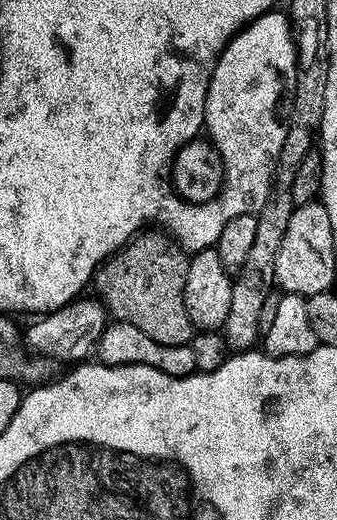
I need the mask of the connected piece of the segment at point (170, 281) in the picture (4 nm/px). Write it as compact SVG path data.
M140 231L119 250L118 253L111 254L102 265L95 271L93 278L93 289L96 289L98 300L102 301L103 306L107 308L108 314L114 320L130 323L132 327L138 327L140 331L145 331L145 335L149 335L149 339L157 339L157 343L165 343L166 345L185 345L191 341L193 336L193 326L189 319L189 311L185 311L185 275L187 274L188 254L180 249L178 244L172 238L168 237L162 231L154 231L155 233L147 233L151 231Z

